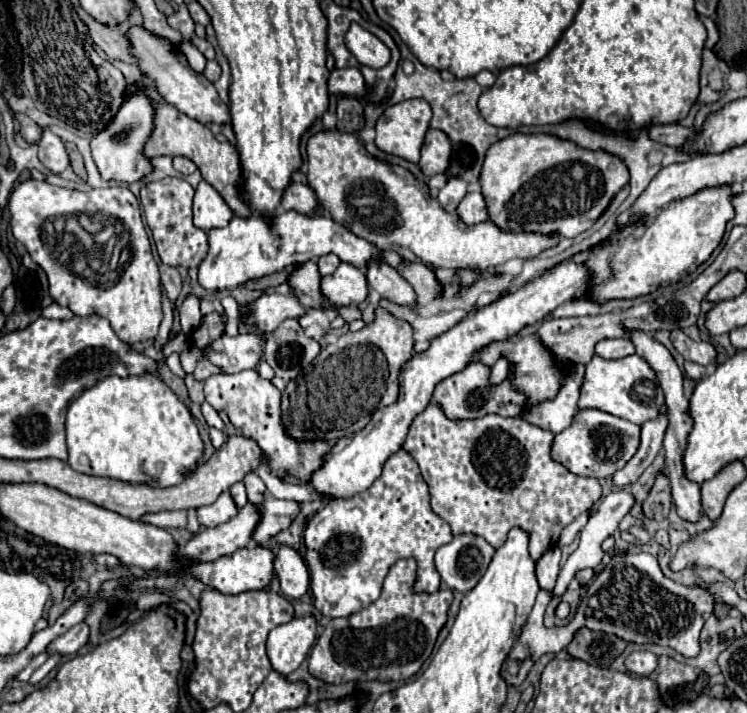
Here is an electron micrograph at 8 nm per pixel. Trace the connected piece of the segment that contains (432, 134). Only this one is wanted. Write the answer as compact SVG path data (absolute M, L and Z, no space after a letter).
M429 129L425 137L425 145L421 149L419 169L431 177L437 173L445 173L451 159L451 141L439 129Z

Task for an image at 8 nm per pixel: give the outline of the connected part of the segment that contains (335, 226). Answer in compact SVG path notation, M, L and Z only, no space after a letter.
M285 211L277 215L277 233L281 233L281 241L277 241L277 237L273 237L273 233L269 233L269 229L265 229L257 217L233 217L227 227L211 229L207 233L209 251L197 273L199 285L213 291L233 291L249 279L259 279L281 271L287 265L305 263L329 253L335 253L341 261L351 263L357 269L367 269L371 261L385 261L383 253L373 243L357 237L331 217L301 217L301 213Z

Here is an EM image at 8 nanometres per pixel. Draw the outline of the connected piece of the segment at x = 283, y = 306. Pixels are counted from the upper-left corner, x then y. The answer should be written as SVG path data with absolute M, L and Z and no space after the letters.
M261 295L245 317L247 323L257 325L263 333L273 333L285 319L299 319L305 315L305 307L295 295Z

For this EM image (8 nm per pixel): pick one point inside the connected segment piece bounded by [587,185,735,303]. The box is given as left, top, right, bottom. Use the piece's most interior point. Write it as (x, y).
(663, 251)

